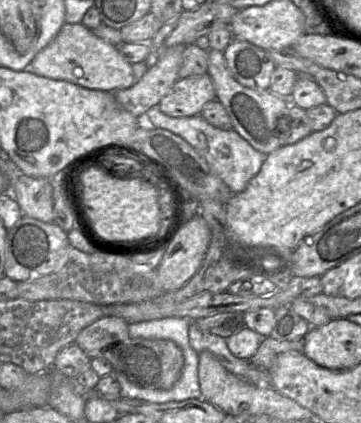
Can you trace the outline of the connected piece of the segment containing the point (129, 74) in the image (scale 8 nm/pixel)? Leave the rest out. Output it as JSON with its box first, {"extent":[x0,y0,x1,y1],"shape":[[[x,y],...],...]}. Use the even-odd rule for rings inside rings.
{"extent":[24,22,136,92],"shape":[[[65,22],[56,37],[34,57],[24,71],[107,92],[130,88],[136,82],[132,64],[125,59],[118,46],[99,38],[82,23]]]}

